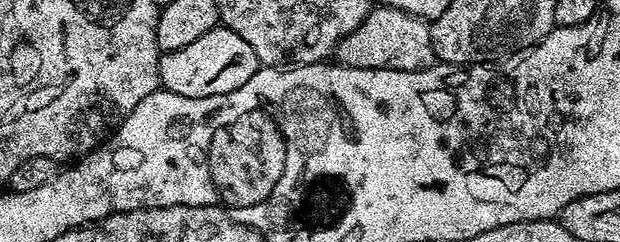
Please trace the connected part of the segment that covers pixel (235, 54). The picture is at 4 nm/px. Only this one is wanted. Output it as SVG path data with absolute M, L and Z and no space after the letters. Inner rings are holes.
M216 26L209 30L209 34L201 34L195 42L189 42L187 46L181 46L172 52L164 51L159 57L159 83L164 89L173 94L181 94L185 98L205 98L213 94L225 94L253 78L261 65L257 54L253 54L253 46L245 42L236 32L226 26Z

